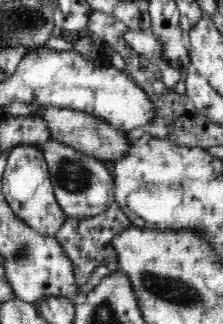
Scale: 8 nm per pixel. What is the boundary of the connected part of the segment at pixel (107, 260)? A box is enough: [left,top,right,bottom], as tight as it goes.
[55,201,131,303]

